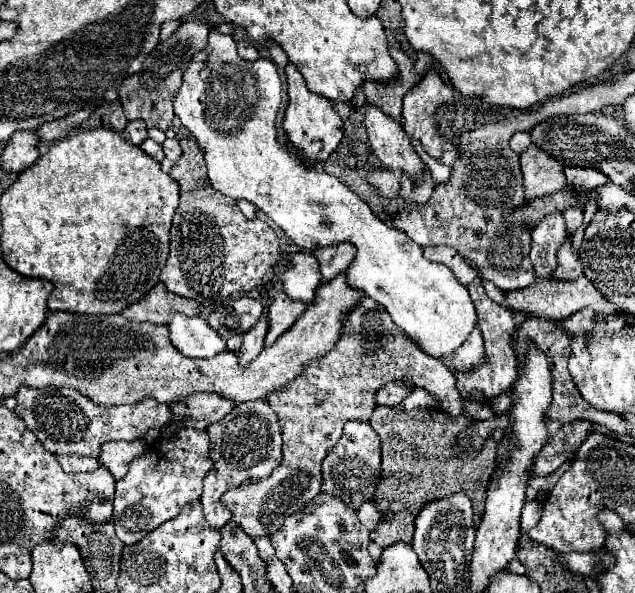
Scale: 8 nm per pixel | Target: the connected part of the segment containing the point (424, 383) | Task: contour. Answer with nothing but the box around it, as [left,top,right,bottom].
[220,297,462,537]

